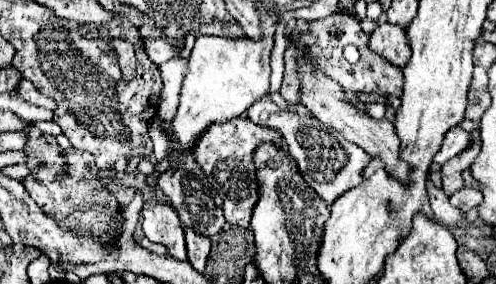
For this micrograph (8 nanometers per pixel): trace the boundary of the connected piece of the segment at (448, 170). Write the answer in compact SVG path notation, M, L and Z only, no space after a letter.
M473 130L471 136L473 136L473 144L469 148L465 148L465 152L461 152L461 156L455 156L453 160L445 162L443 168L441 168L441 174L443 174L443 192L447 196L451 196L455 190L459 190L459 188L465 186L465 182L463 182L463 170L469 170L471 164L473 164L473 160L479 154L479 132Z

